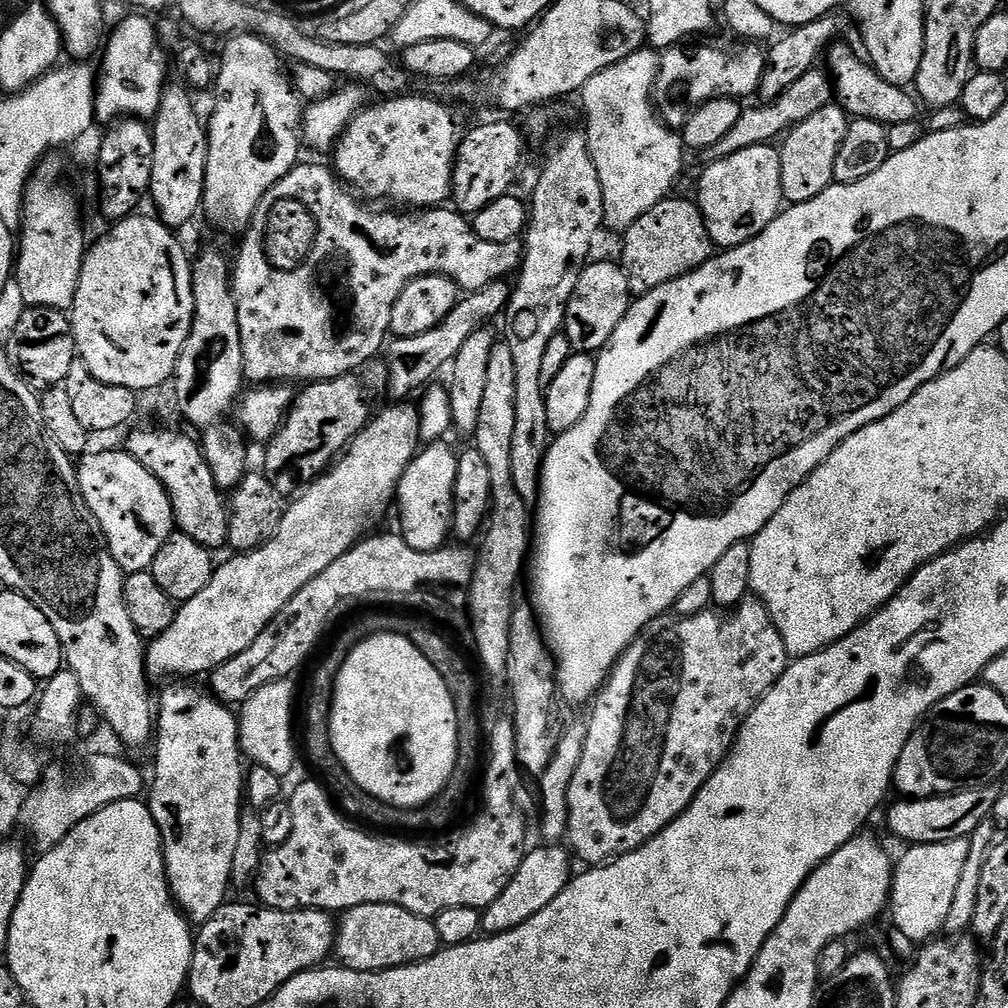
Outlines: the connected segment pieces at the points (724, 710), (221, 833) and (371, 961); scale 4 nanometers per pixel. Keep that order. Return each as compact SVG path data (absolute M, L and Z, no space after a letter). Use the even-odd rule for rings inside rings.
M758 598L741 600L735 608L731 609L730 614L725 614L720 610L709 610L693 616L665 614L657 620L651 620L647 630L641 632L635 642L624 651L624 655L617 660L616 667L608 676L607 684L600 689L591 705L591 708L593 707L592 717L587 717L586 720L588 733L585 748L582 750L581 761L574 772L568 792L569 820L566 840L575 859L585 860L585 865L588 866L599 866L619 860L626 854L638 851L642 845L654 839L663 828L670 826L670 822L679 818L690 806L690 802L694 802L698 790L702 790L705 782L719 770L722 761L732 751L732 745L736 742L740 727L744 725L752 711L760 705L762 697L775 686L778 678L787 670L789 663L790 657L782 642L782 634L778 634L767 606Z
M169 683L169 688L158 696L158 715L154 720L156 773L150 776L146 803L164 844L164 873L168 876L172 898L177 908L187 916L189 925L199 926L214 918L216 911L229 899L228 888L233 887L232 867L242 815L240 804L242 808L245 799L246 768L240 765L242 749L237 713L205 689L204 693L192 684L195 683Z
M367 904L349 908L339 917L334 956L343 967L355 972L385 972L407 964L421 964L441 947L435 919L410 914L410 910L393 904Z

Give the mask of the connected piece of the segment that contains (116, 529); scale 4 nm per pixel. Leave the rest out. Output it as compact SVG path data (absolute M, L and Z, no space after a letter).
M126 450L120 452L95 452L89 451L79 457L76 469L78 486L86 506L98 518L98 526L102 526L102 534L108 543L110 554L114 562L118 562L120 569L125 572L146 572L151 569L154 558L158 558L158 550L174 535L176 520L172 517L172 503L167 490Z

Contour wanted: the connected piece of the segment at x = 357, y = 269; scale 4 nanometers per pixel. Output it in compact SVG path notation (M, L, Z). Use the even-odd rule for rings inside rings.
M297 163L286 178L278 181L266 195L262 202L254 210L254 218L248 225L248 231L243 233L244 245L240 248L237 260L232 266L232 289L235 294L236 309L238 310L238 330L242 334L242 358L244 359L245 377L253 385L267 386L277 382L293 382L292 380L304 380L300 382L319 382L322 380L333 380L339 376L355 373L380 347L384 339L390 336L390 314L394 310L394 302L398 302L398 294L402 294L404 286L411 282L416 276L448 276L465 293L481 292L486 286L490 286L495 280L503 280L511 277L519 269L522 263L522 244L520 240L511 240L505 244L498 242L486 242L478 238L478 234L472 231L472 225L467 215L461 214L451 207L441 206L438 208L425 208L413 211L408 216L399 216L396 212L379 212L379 207L369 206L360 201L341 181L331 167L323 168L320 164ZM298 196L307 201L310 210L314 210L319 216L319 244L316 244L316 253L310 254L306 262L300 264L294 272L284 273L264 264L264 256L260 256L260 228L264 228L264 212L268 212L268 204L272 204L275 197Z

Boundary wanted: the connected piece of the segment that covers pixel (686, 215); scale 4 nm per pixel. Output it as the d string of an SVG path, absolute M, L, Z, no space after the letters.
M666 198L658 202L638 222L631 224L622 234L624 249L618 257L628 279L628 290L639 298L666 282L674 282L695 268L701 268L714 255L714 245L706 230L699 203Z

